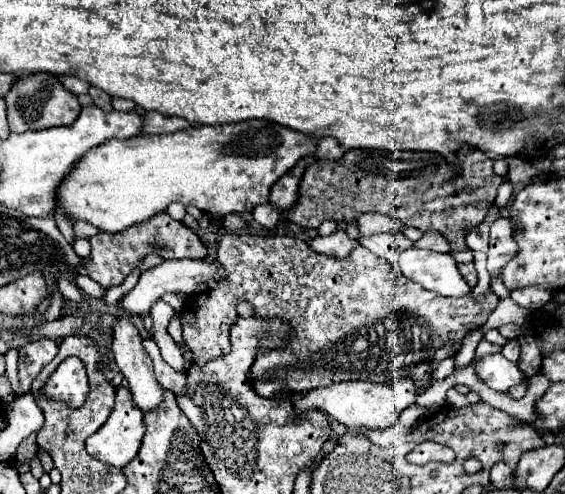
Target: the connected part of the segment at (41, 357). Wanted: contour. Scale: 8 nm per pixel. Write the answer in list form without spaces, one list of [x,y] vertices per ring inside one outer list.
[[[39,339],[19,347],[19,387],[23,393],[31,391],[37,373],[57,355],[59,347],[53,339]]]

